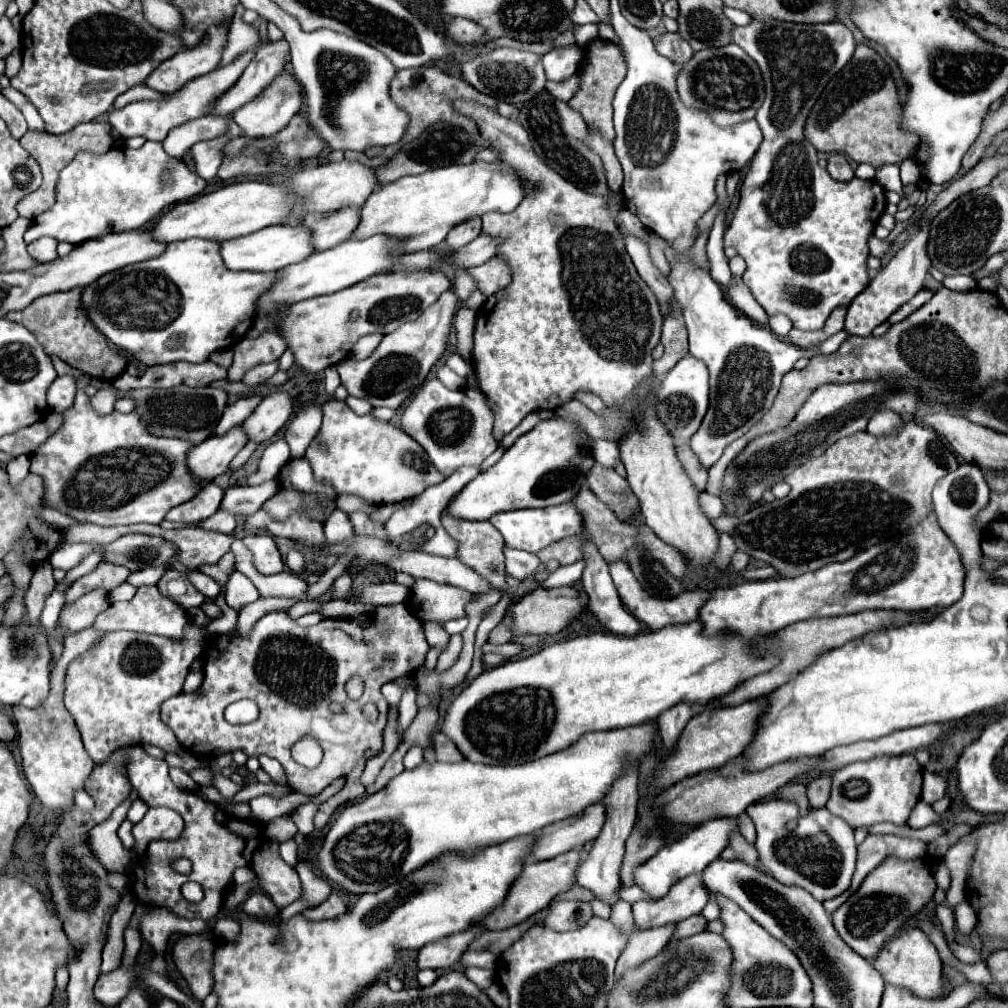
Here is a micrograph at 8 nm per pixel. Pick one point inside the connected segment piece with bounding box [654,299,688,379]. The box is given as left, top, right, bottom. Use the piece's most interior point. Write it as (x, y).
(674, 335)

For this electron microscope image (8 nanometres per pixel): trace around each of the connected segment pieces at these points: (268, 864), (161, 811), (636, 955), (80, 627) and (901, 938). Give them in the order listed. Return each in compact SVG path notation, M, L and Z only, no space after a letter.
M266 841L262 849L254 853L252 869L260 877L262 891L272 897L278 909L290 905L300 897L302 887L298 873L280 857L276 841Z
M152 807L144 815L144 819L132 827L132 835L136 839L134 851L136 853L146 851L148 843L154 839L174 839L180 835L182 827L184 821L176 811L168 807Z
M666 925L666 927L658 927L658 929L646 929L646 931L634 931L630 935L628 947L624 949L624 953L620 955L620 959L616 963L616 981L628 969L634 969L634 967L642 965L644 961L648 961L650 957L656 957L666 947L666 943L670 941L672 931L674 931L674 925Z
M94 589L92 593L80 597L74 603L66 603L60 611L58 627L62 633L78 633L92 627L96 615L110 607L110 599L106 599L106 589Z
M906 927L906 929L898 931L898 935L894 939L890 939L884 945L884 949L880 949L876 959L872 959L872 965L874 965L874 969L878 969L882 973L886 983L906 987L916 997L936 999L946 993L946 989L944 989L946 985L942 979L942 959L938 955L936 947L930 943L930 939L916 927Z

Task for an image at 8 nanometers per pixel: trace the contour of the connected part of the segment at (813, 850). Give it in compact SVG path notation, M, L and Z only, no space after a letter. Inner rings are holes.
M784 799L756 801L746 809L746 813L754 821L758 833L754 843L758 851L758 865L776 881L798 885L818 901L832 899L850 887L856 863L856 843L854 829L842 817L832 815L824 807L812 809L808 815L800 817L798 805ZM792 819L798 821L798 827L788 831L786 823Z

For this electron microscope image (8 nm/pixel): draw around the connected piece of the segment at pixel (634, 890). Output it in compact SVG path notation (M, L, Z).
M632 885L628 889L620 891L620 899L628 901L628 903L636 903L636 901L652 901L646 893L642 893L642 889L638 889L638 885Z

